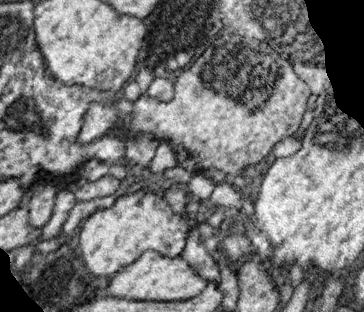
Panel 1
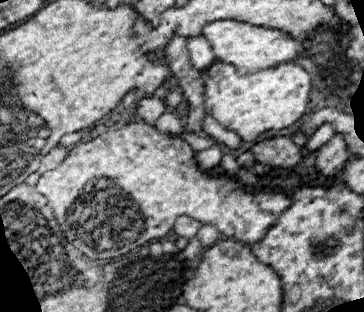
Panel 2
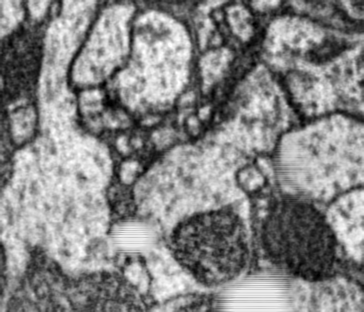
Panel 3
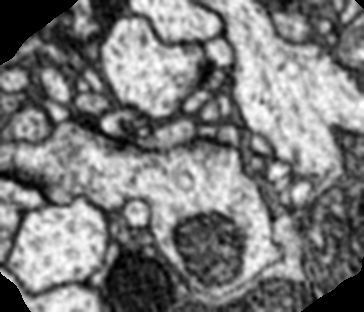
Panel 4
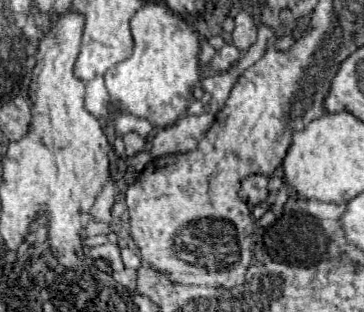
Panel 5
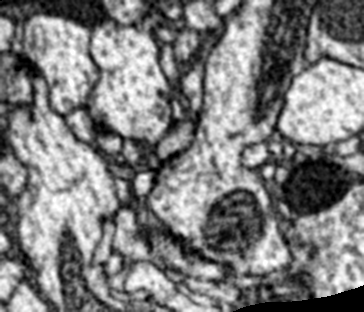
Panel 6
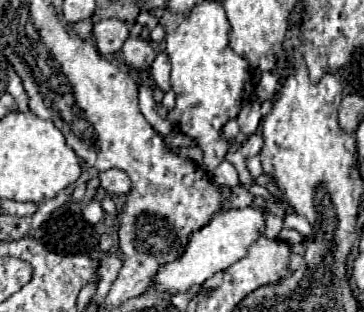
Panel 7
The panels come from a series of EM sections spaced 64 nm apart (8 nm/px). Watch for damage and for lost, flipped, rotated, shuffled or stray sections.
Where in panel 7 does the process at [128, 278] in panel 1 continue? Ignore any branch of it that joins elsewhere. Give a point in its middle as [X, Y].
[258, 11]

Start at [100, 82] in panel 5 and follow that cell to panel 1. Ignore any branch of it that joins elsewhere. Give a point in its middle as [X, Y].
[197, 256]

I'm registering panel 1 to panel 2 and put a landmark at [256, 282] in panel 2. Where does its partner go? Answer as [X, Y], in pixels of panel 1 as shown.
[74, 59]

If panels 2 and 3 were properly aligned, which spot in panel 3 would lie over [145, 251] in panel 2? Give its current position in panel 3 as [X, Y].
[258, 224]

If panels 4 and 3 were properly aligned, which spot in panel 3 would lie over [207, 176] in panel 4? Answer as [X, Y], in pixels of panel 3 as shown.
[166, 190]

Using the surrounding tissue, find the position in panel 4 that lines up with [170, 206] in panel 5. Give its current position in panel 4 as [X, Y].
[206, 190]

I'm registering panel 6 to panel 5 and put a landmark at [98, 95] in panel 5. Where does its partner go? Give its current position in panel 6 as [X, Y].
[82, 127]

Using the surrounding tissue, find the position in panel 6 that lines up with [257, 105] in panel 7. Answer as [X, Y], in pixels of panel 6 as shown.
[95, 134]

